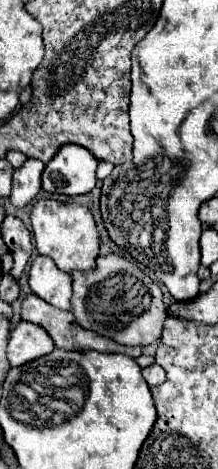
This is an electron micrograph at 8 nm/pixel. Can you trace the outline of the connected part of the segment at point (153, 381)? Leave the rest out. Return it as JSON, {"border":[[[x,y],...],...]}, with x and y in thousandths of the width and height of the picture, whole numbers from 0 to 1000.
{"border":[[[706,772],[706,776],[688,776],[679,785],[661,785],[651,789],[651,797],[661,797],[661,810],[679,814],[679,823],[716,823],[716,819],[743,819],[752,810],[761,810],[761,797],[752,797],[752,789]]]}

